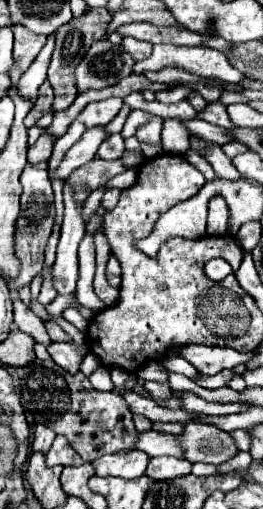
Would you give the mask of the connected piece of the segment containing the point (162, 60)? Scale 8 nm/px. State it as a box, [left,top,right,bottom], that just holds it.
[135,44,243,84]

